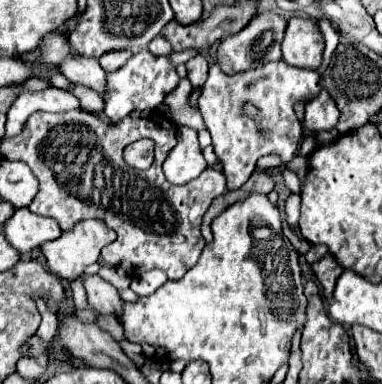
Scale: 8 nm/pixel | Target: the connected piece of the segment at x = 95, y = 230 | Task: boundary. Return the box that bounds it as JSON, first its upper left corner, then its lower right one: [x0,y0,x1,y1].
[41,219,115,281]

